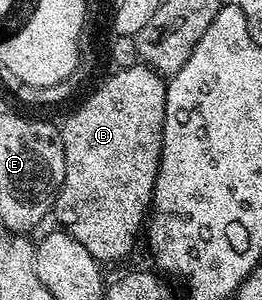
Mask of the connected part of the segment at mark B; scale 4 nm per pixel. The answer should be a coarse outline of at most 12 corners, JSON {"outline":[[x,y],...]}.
{"outline":[[119,72],[60,129],[54,217],[95,261],[141,236],[165,78]]}

